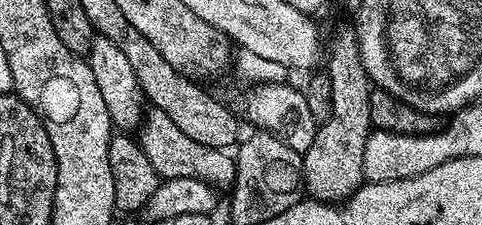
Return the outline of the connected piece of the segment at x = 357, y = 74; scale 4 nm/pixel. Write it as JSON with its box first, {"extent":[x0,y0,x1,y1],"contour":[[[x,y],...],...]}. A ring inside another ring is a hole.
{"extent":[302,29,373,204],"contour":[[[347,29],[336,37],[331,45],[331,56],[327,59],[325,73],[331,82],[331,116],[319,123],[317,133],[313,137],[313,145],[302,152],[303,157],[303,185],[306,194],[318,201],[318,203],[342,204],[350,199],[357,188],[363,186],[363,153],[367,139],[373,130],[369,117],[369,97],[373,90],[370,77],[365,73],[365,67],[361,65],[359,42],[355,40],[354,30]]]}

